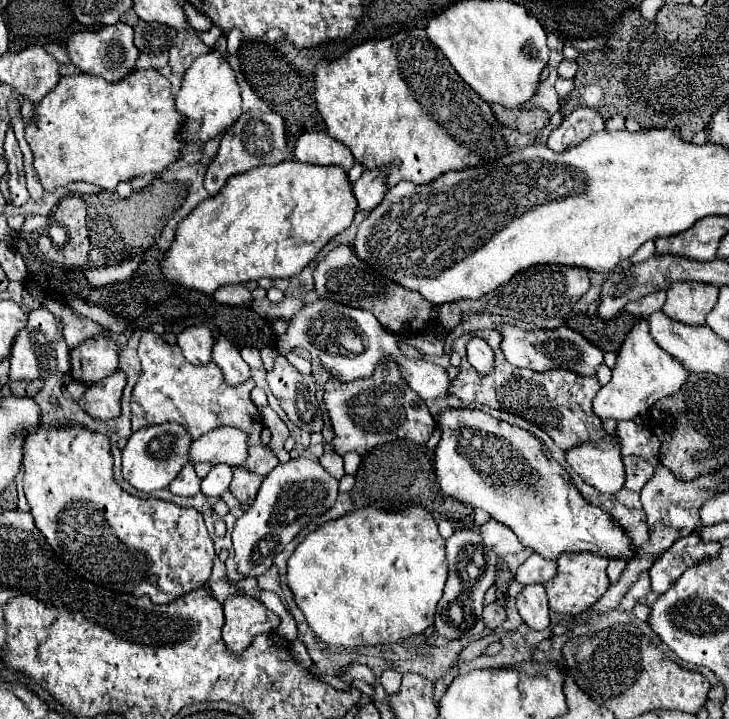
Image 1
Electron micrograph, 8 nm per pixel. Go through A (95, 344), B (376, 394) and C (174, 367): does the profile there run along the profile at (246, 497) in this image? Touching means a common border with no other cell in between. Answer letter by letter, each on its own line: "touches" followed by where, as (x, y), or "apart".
A: apart
B: apart
C: touches (252, 471)

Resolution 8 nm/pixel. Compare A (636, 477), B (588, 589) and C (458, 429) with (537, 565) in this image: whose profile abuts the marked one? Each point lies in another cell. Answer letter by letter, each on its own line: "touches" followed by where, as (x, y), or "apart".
A: apart
B: touches (555, 575)
C: touches (544, 556)

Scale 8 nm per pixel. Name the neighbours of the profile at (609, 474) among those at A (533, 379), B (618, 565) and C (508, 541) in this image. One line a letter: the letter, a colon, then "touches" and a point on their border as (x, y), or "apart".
A: touches (584, 442)
B: apart
C: apart

